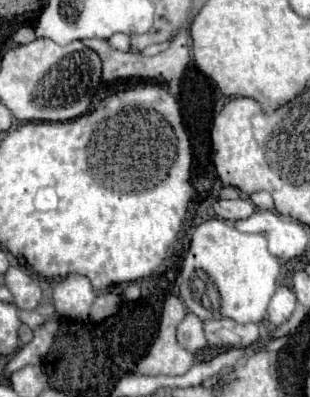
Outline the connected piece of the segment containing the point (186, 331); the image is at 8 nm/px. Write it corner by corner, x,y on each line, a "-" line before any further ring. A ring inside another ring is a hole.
188,313
178,327
178,341
182,347
194,353
204,349
208,345
208,341
204,339
204,323
196,315

